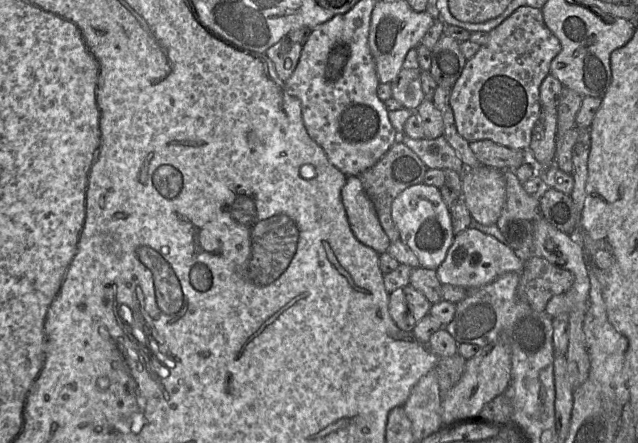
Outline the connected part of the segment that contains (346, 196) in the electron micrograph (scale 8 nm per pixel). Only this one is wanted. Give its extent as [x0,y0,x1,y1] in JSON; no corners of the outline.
[341,176,390,254]

